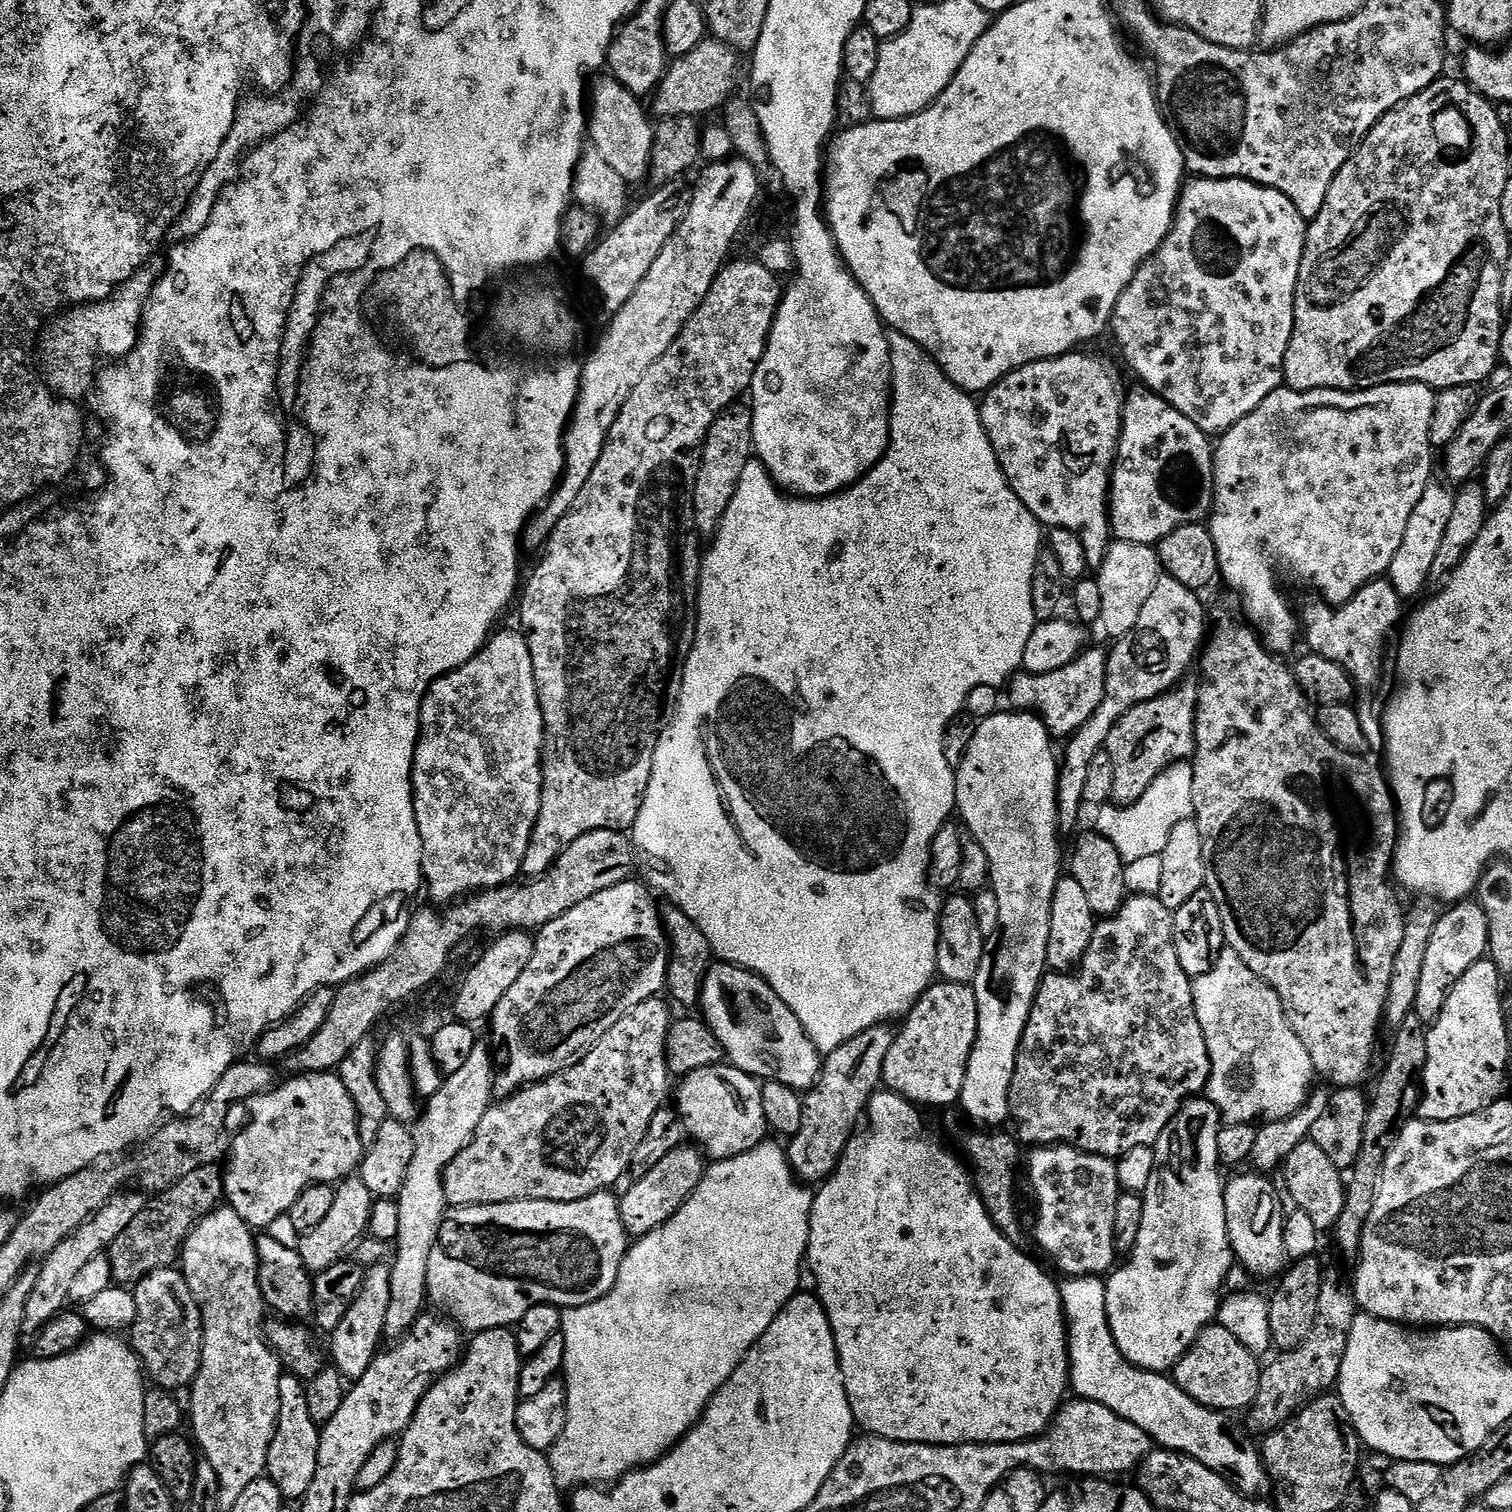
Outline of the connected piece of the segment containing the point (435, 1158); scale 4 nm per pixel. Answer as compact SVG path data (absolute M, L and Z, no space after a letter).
M477 1042L474 1050L470 1053L470 1058L464 1065L454 1074L444 1077L444 1085L438 1090L438 1094L427 1097L425 1106L419 1113L418 1119L415 1121L414 1127L411 1129L412 1137L414 1138L414 1158L410 1158L410 1170L406 1170L406 1178L402 1182L402 1190L400 1195L395 1197L396 1205L398 1206L398 1238L394 1241L394 1259L391 1261L390 1267L390 1307L386 1310L386 1326L384 1327L385 1337L400 1338L409 1328L414 1326L414 1322L419 1316L425 1315L426 1301L428 1300L428 1271L430 1270L430 1250L434 1250L434 1242L438 1238L440 1228L444 1224L446 1215L446 1201L444 1198L444 1169L452 1164L452 1159L472 1141L472 1135L476 1133L478 1122L482 1122L482 1118L486 1114L486 1110L491 1108L494 1103L494 1052L487 1043Z

